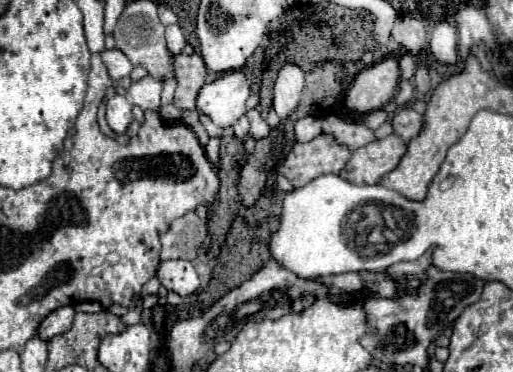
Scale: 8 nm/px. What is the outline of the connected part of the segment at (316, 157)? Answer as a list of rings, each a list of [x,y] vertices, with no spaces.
[[[319,135],[309,143],[295,143],[285,159],[285,177],[293,187],[303,187],[307,181],[323,173],[339,173],[353,151],[339,145],[331,135]]]

